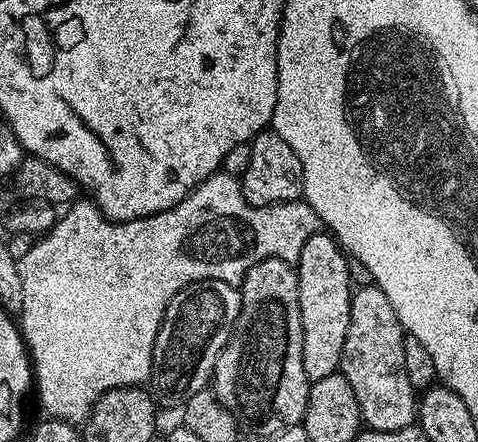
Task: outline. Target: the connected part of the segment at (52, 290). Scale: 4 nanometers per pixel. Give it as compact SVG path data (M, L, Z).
M223 171L206 178L189 197L182 199L182 203L161 213L133 221L111 221L109 217L105 217L104 212L97 205L92 204L91 200L77 199L73 201L57 216L55 227L39 239L33 240L30 251L18 262L22 279L22 303L18 314L18 325L22 330L22 336L30 354L30 364L34 370L34 393L40 396L40 405L48 412L45 414L52 419L68 418L73 425L83 426L88 416L92 414L96 400L103 393L109 393L112 389L129 388L130 381L120 377L120 365L132 365L131 384L136 387L143 386L146 381L146 367L151 366L152 363L154 343L164 318L164 312L170 299L174 299L174 295L178 295L178 291L182 291L195 281L225 281L231 285L239 286L244 273L250 271L250 267L254 267L254 263L262 263L262 259L277 257L283 261L295 263L302 255L302 247L306 243L306 239L310 239L317 229L318 218L307 201L303 199L287 201L266 207L252 205L244 198L244 192L240 189L240 181L235 176Z

